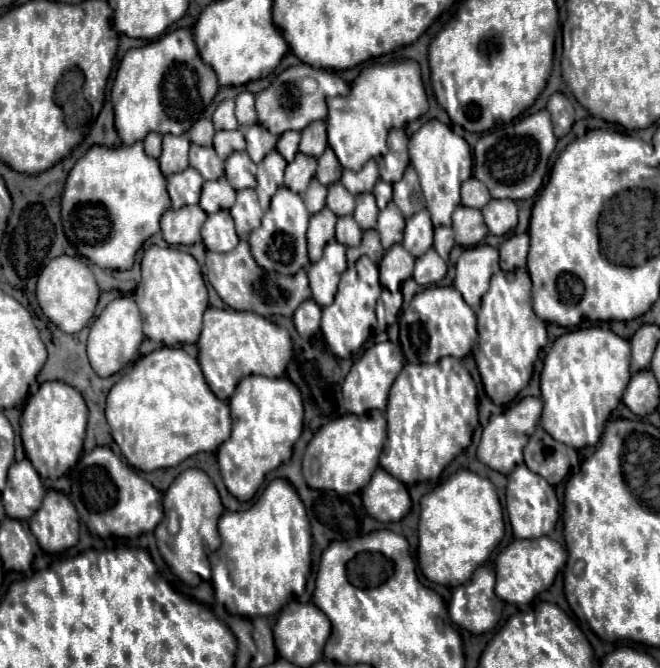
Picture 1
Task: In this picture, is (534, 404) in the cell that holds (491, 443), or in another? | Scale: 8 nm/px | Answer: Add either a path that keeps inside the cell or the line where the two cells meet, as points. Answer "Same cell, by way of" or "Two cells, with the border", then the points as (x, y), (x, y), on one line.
Same cell, by way of (488, 437), (523, 424)

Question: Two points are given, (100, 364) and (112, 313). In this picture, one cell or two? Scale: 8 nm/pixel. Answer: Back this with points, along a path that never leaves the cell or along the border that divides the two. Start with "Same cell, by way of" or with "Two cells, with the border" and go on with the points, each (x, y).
Same cell, by way of (95, 358), (105, 337)

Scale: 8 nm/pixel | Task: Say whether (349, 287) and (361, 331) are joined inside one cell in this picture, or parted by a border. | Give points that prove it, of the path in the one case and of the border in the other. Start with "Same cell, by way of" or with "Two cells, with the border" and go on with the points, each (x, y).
Same cell, by way of (351, 321)

